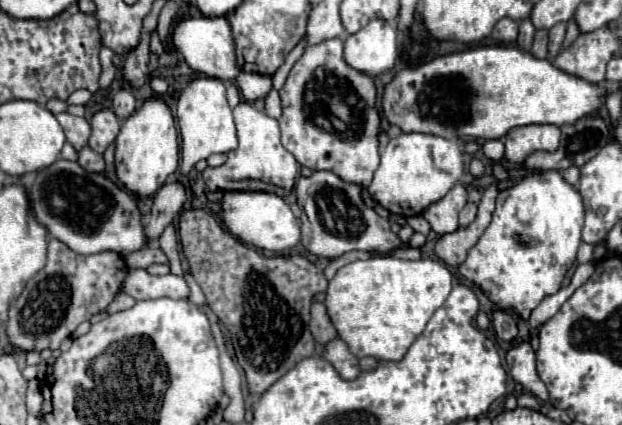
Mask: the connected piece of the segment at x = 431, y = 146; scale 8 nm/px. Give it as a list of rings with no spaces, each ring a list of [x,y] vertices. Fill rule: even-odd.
[[[403,133],[391,139],[381,151],[381,163],[373,175],[373,181],[367,185],[367,193],[391,213],[413,217],[445,197],[445,193],[453,189],[461,175],[463,153],[457,139],[443,139],[425,133]]]

